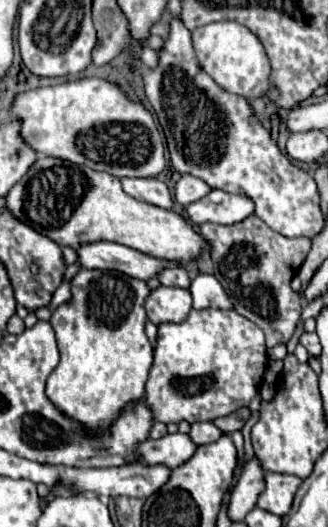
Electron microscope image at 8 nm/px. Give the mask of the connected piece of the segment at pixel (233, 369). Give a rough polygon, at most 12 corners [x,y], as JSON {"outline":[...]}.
{"outline":[[236,310],[158,326],[146,402],[164,424],[250,404],[268,354]]}

